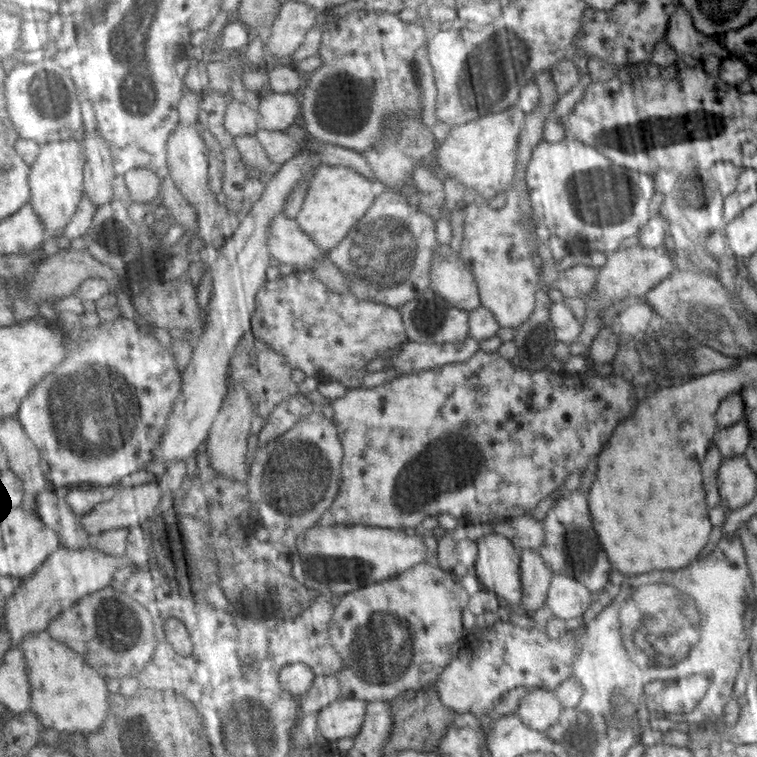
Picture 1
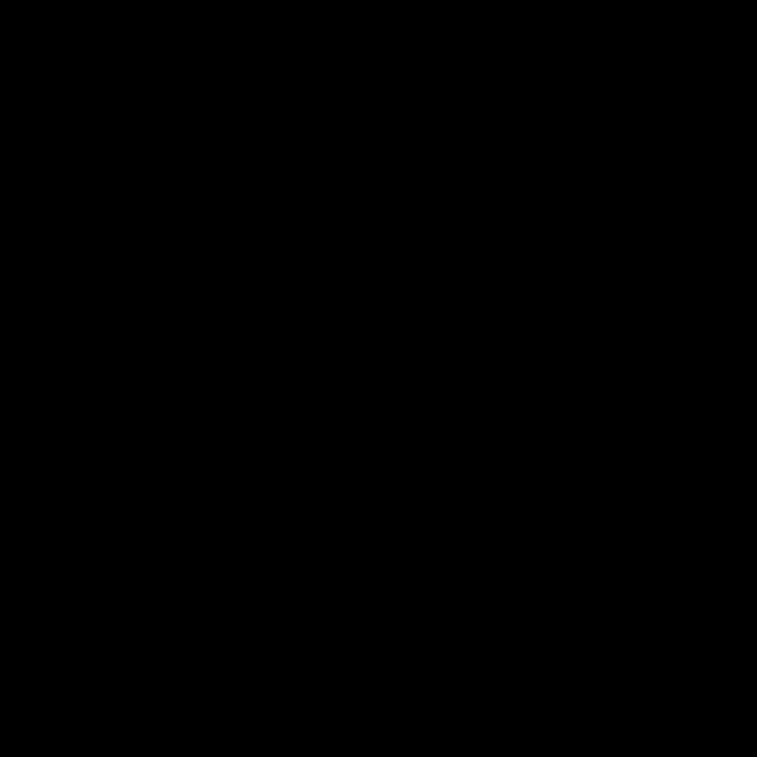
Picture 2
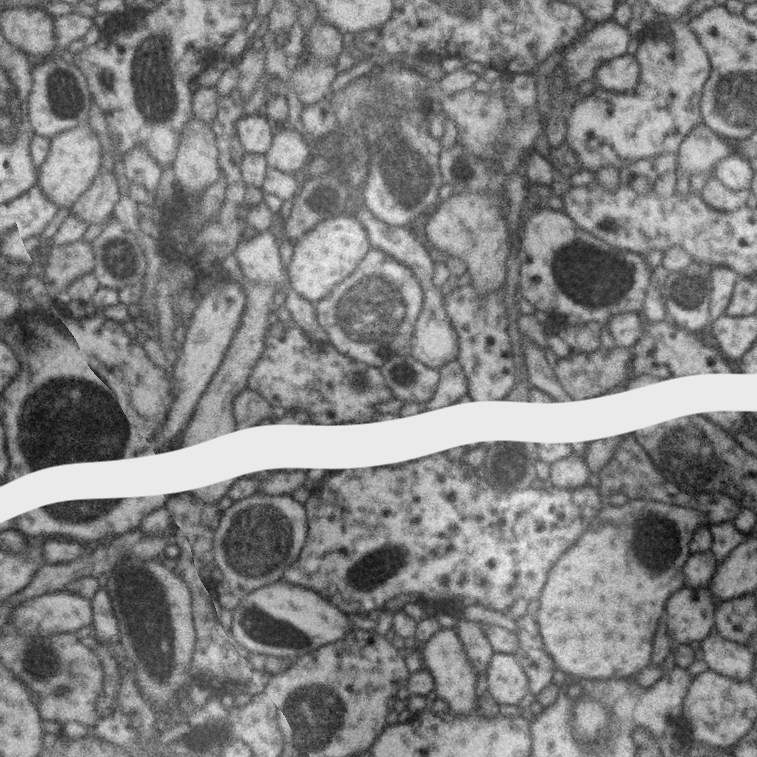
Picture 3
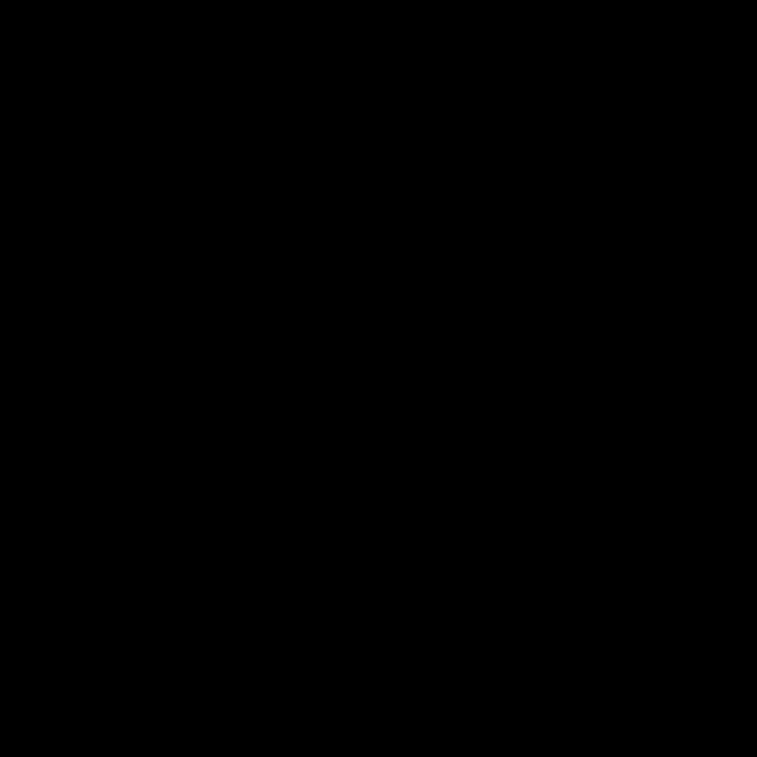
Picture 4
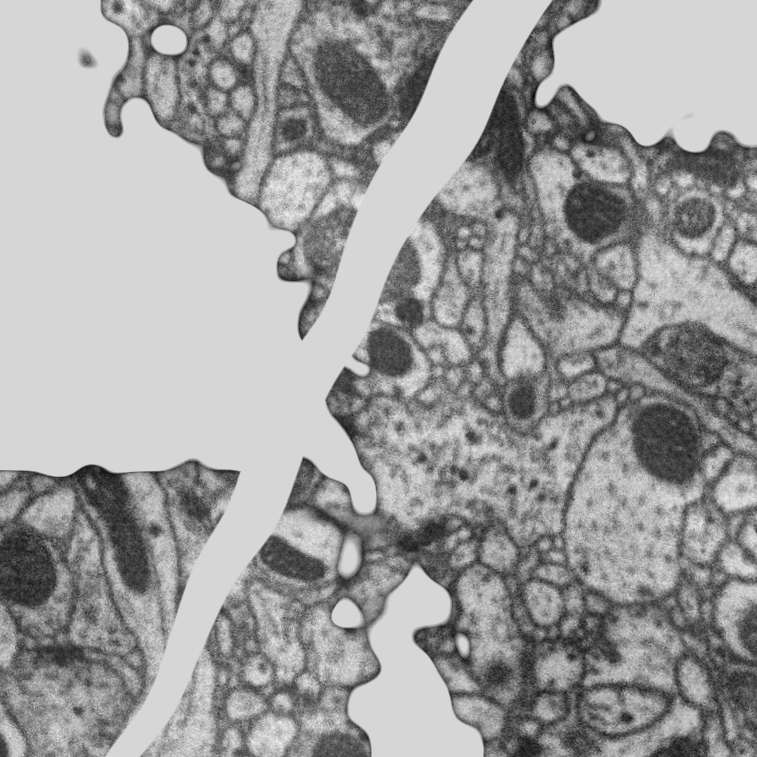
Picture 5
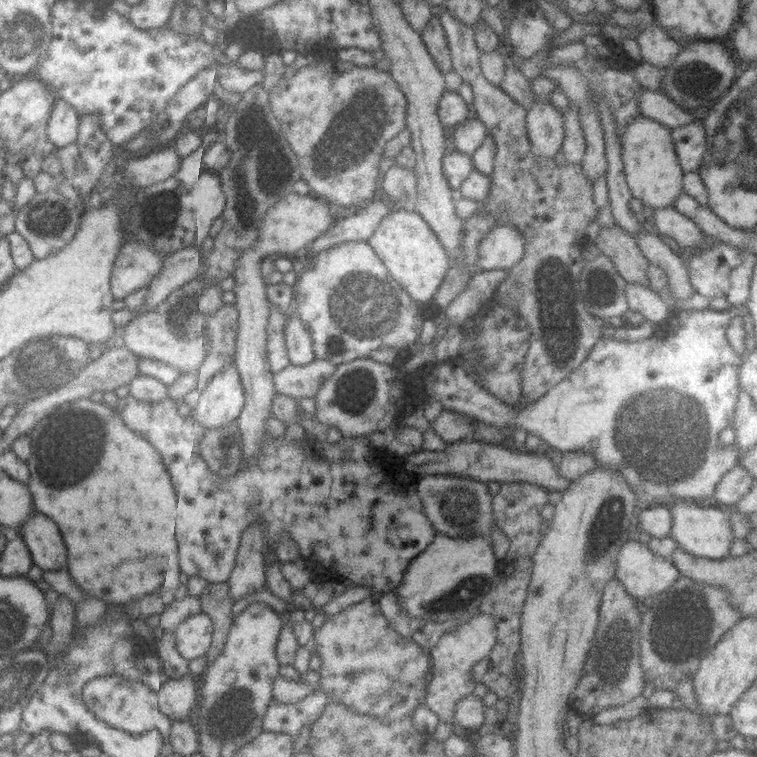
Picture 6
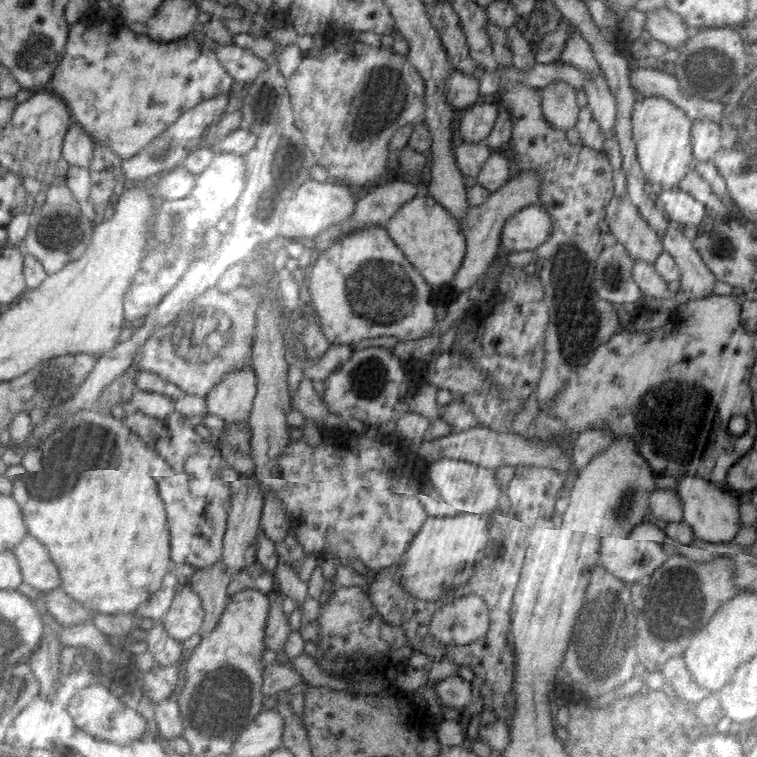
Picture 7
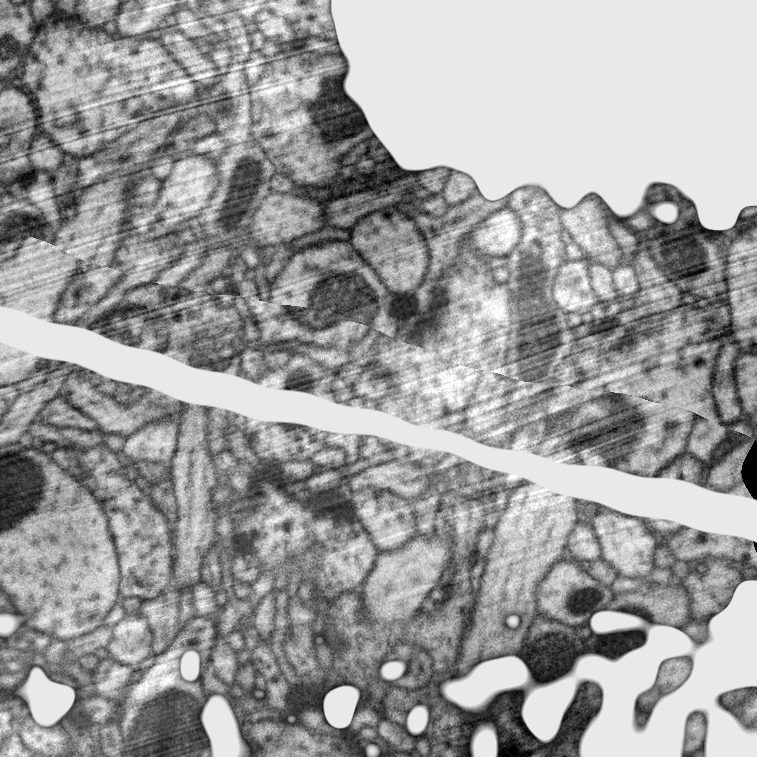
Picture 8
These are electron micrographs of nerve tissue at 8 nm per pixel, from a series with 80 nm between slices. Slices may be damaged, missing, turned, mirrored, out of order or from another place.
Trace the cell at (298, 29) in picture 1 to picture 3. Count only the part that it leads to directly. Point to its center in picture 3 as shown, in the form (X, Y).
(325, 42)

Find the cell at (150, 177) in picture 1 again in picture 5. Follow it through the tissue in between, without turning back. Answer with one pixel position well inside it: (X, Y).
(113, 109)

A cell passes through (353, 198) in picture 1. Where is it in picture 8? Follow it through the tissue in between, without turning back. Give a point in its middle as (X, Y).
(386, 240)

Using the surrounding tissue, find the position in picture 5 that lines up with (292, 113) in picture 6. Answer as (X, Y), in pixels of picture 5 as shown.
(399, 48)

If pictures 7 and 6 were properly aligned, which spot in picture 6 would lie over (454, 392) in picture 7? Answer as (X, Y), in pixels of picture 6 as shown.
(439, 407)

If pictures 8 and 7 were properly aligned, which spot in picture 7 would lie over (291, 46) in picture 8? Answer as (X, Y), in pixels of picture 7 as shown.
(329, 36)

